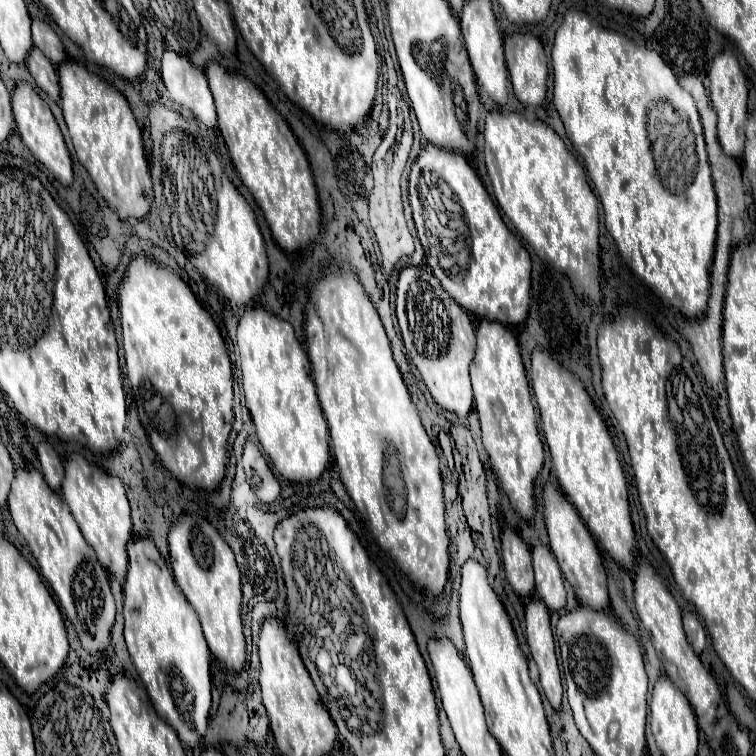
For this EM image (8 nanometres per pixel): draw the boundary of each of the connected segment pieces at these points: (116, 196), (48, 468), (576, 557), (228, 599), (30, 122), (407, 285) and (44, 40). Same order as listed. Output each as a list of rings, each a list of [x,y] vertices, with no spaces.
[[[65,60],[61,66],[57,66],[57,70],[61,86],[61,108],[79,162],[93,178],[99,194],[121,216],[121,220],[145,218],[153,198],[151,176],[141,130],[127,98],[79,62]]]
[[[41,442],[37,446],[37,454],[39,454],[41,468],[43,468],[43,476],[45,476],[47,484],[53,486],[55,492],[59,492],[61,480],[63,480],[63,464],[61,464],[57,452],[53,450],[53,446],[49,442]]]
[[[551,482],[545,484],[541,498],[543,498],[543,506],[545,506],[545,526],[547,526],[551,550],[553,550],[553,554],[561,566],[563,576],[573,586],[577,600],[585,606],[595,608],[595,610],[609,610],[607,576],[605,576],[603,560],[601,560],[597,542],[593,540],[585,522],[575,512],[575,506],[565,498],[565,494],[561,494],[561,490],[557,486],[553,486]]]
[[[181,516],[169,530],[169,562],[175,574],[177,586],[183,590],[189,604],[199,614],[203,634],[207,638],[211,654],[231,670],[241,670],[245,664],[245,636],[241,622],[241,572],[235,562],[235,554],[223,536],[203,516]]]
[[[21,82],[15,86],[13,90],[13,96],[11,96],[11,102],[13,102],[13,116],[15,116],[15,126],[17,126],[17,132],[21,134],[21,140],[23,144],[31,150],[31,154],[45,166],[53,172],[53,176],[69,186],[71,180],[73,180],[73,170],[71,170],[71,158],[69,158],[69,150],[65,146],[65,140],[63,140],[63,134],[55,122],[55,116],[49,108],[49,104],[33,90],[31,84],[27,82]]]
[[[405,266],[397,284],[397,320],[405,354],[411,356],[435,402],[465,418],[473,408],[469,364],[475,354],[475,328],[469,314],[449,298],[427,266]]]
[[[33,18],[33,44],[53,62],[53,64],[61,64],[65,60],[65,50],[63,44],[59,40],[59,36],[55,34],[55,30],[43,22],[41,18]]]

